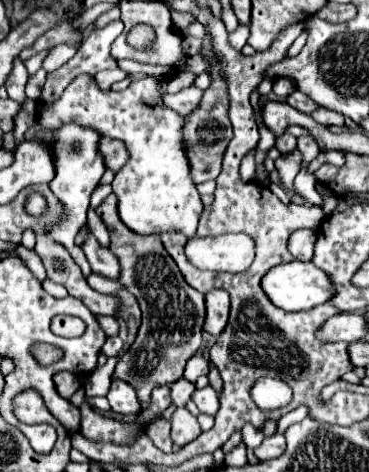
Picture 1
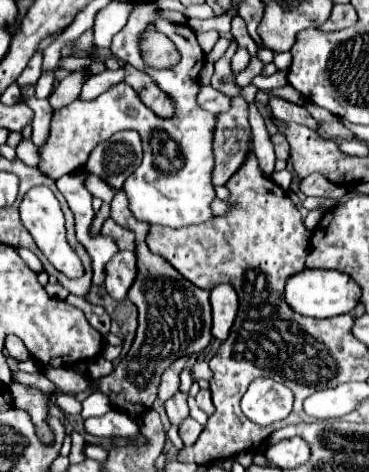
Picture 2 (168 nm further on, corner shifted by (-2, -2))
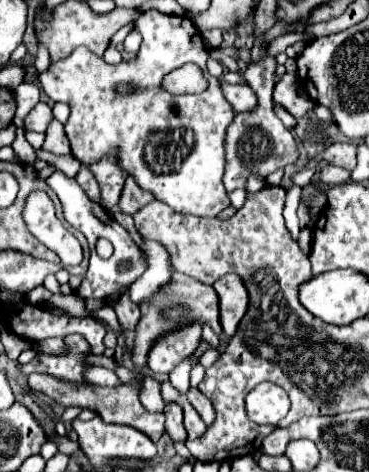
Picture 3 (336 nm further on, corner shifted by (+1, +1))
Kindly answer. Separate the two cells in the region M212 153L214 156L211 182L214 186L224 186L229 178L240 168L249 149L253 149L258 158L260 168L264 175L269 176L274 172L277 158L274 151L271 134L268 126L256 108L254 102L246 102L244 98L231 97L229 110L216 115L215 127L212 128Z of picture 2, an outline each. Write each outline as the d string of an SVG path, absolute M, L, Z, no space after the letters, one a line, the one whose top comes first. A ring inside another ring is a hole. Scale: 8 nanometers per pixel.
M231 97L229 110L216 115L212 128L212 153L214 156L211 182L224 186L240 168L249 149L253 149L248 105L244 98Z
M247 102L247 105L253 151L258 158L262 172L264 175L270 177L272 172L274 172L274 163L277 160L271 134L268 131L268 126L266 126L262 114L260 114L260 110L256 108L256 104L254 104L254 102Z

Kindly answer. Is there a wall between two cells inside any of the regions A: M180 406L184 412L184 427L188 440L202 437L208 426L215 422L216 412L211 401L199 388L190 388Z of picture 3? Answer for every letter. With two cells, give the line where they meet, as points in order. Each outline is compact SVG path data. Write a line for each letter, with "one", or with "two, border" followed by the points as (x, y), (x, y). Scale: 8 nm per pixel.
A: two, border (184, 397), (196, 412), (207, 426)

